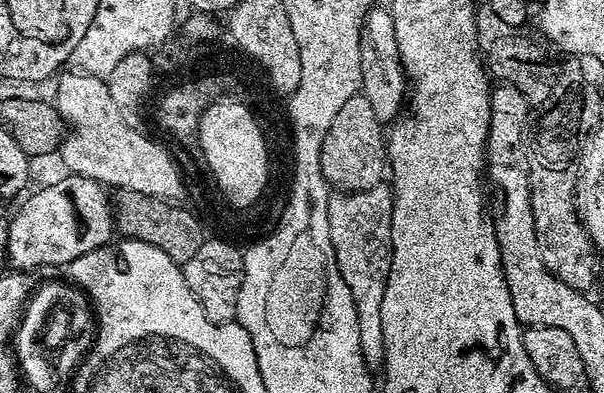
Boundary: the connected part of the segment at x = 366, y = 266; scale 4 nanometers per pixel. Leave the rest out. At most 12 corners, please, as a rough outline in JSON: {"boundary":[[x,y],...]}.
{"boundary":[[334,192],[328,228],[366,365],[386,361],[380,308],[394,196]]}

